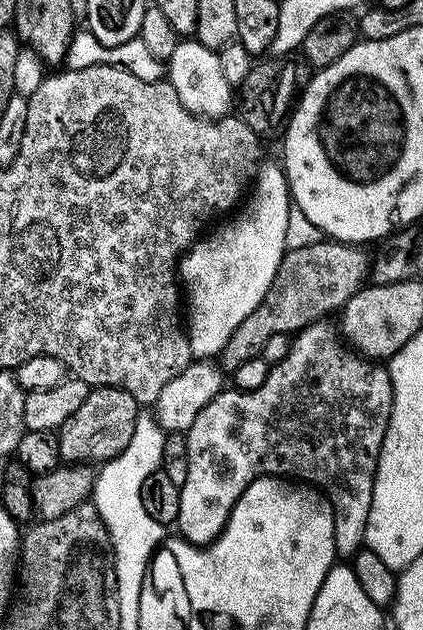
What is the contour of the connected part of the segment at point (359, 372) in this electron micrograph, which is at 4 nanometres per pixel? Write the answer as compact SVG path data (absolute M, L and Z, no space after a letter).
M324 320L309 324L304 330L290 339L291 347L287 350L287 355L279 363L272 365L267 372L265 384L256 390L244 390L242 392L222 392L193 420L193 424L185 433L187 436L187 447L189 448L189 472L185 484L179 487L181 496L181 508L179 509L179 520L177 523L178 533L186 538L194 546L206 546L209 542L214 542L216 536L225 528L229 520L231 510L237 504L237 500L245 492L245 488L254 478L264 476L286 476L292 480L298 480L304 484L310 484L323 491L333 508L335 517L335 553L340 559L350 559L359 550L364 549L365 528L369 520L369 508L373 504L373 484L375 483L375 473L379 463L379 453L381 444L385 440L385 432L389 424L389 416L393 408L393 384L391 383L391 372L386 365L372 360L354 349L345 345L340 331L330 326L330 321Z

